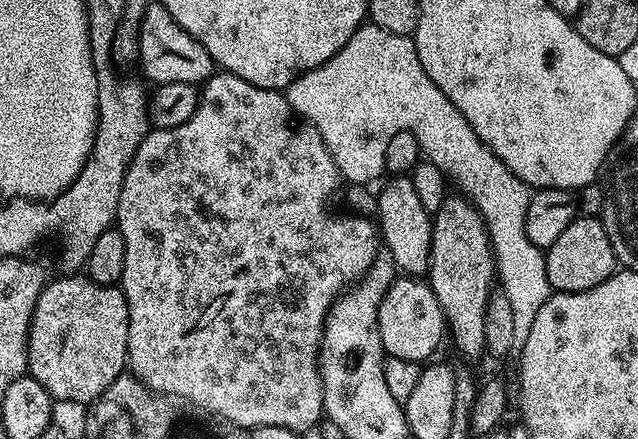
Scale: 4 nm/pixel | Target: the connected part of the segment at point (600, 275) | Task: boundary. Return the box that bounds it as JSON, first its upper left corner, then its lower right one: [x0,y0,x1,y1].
[545,216,618,292]

